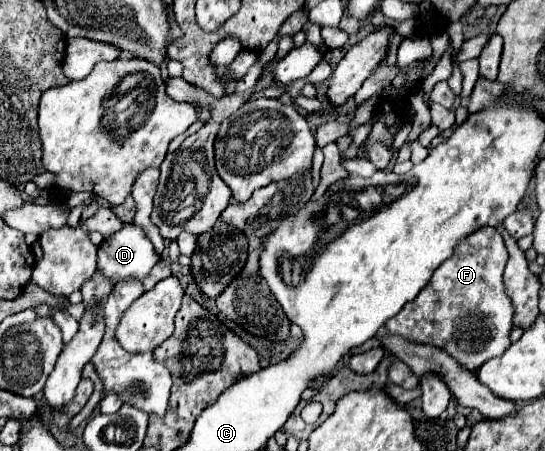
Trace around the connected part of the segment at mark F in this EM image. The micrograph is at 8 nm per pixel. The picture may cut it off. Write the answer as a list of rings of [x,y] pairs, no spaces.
[[[481,227],[457,245],[453,257],[441,263],[427,287],[409,301],[385,329],[415,343],[427,343],[449,349],[453,343],[453,359],[473,371],[487,359],[501,355],[509,343],[513,305],[503,291],[503,269],[507,263],[507,247],[501,233],[493,227]]]

